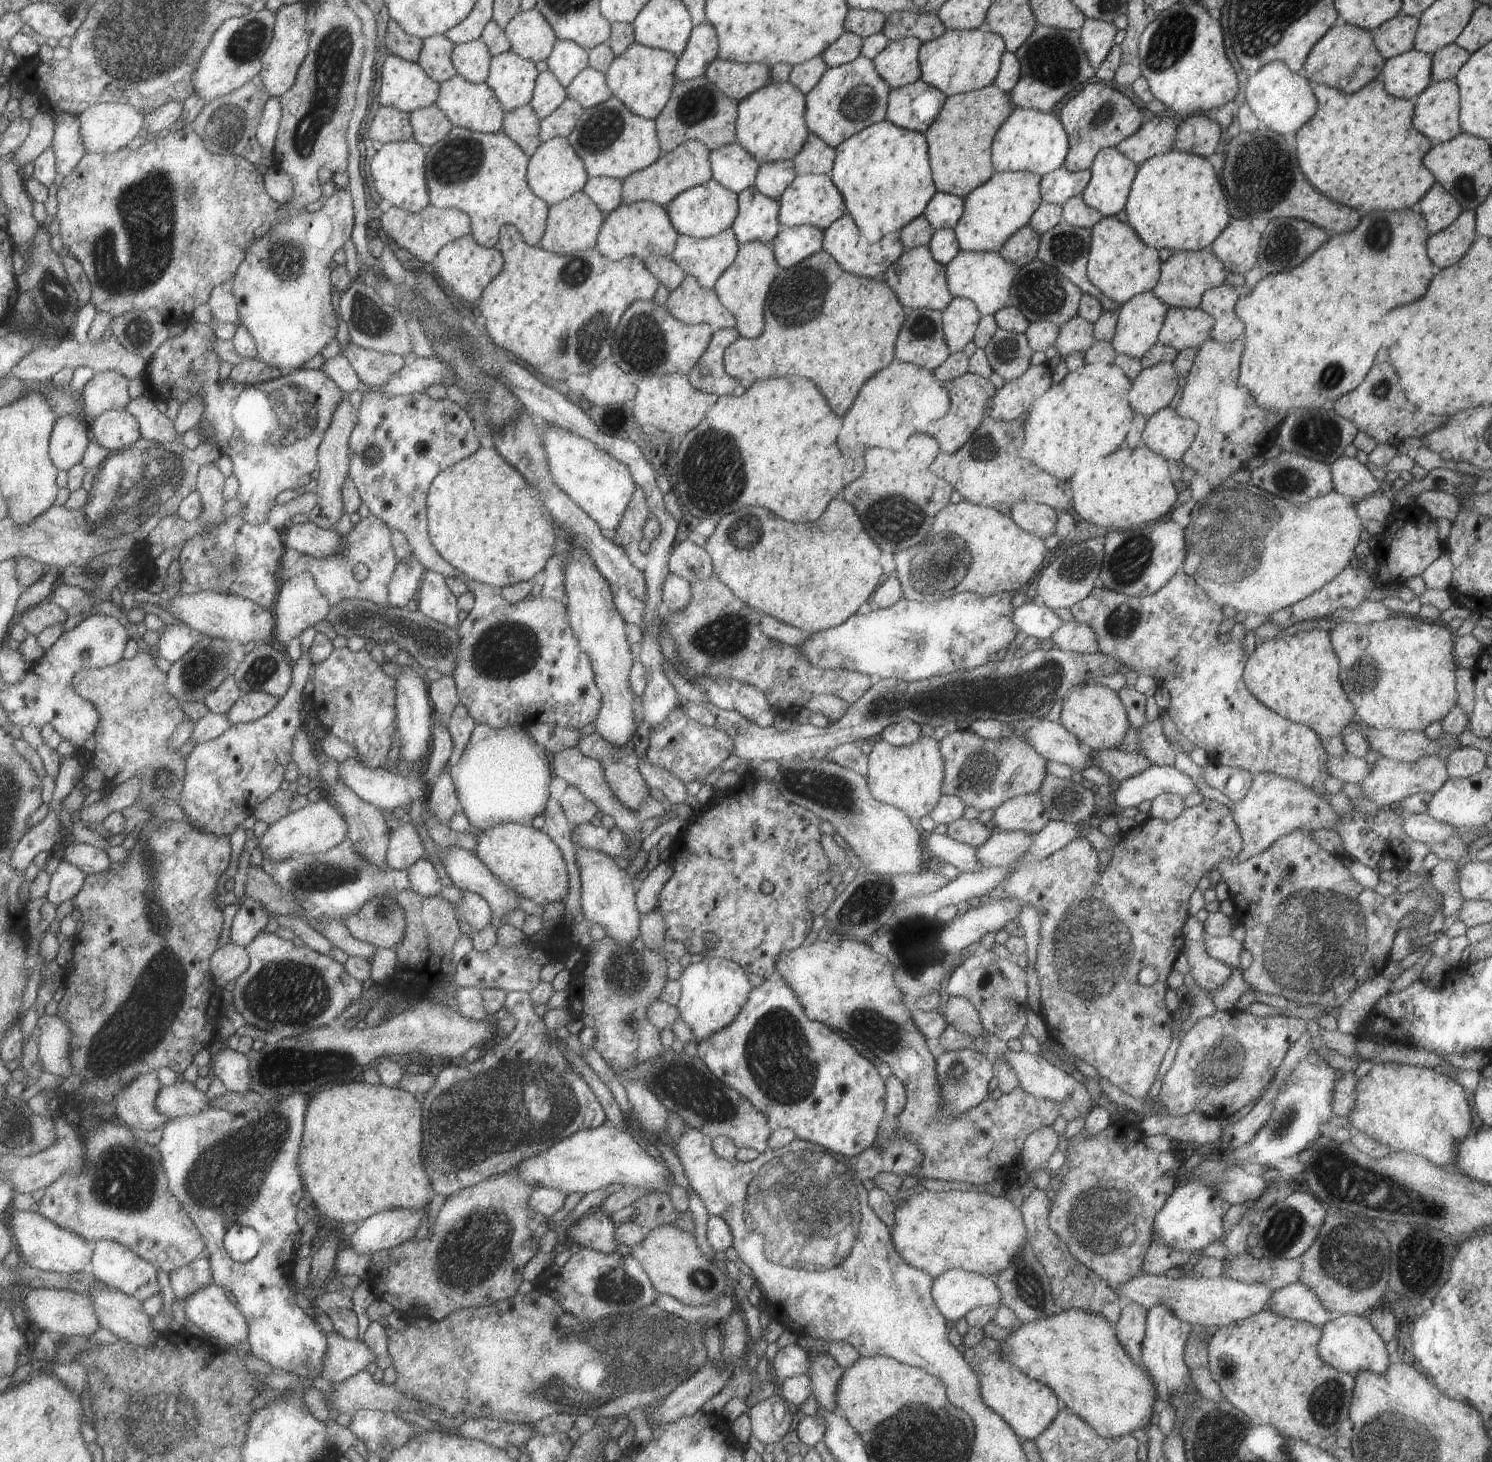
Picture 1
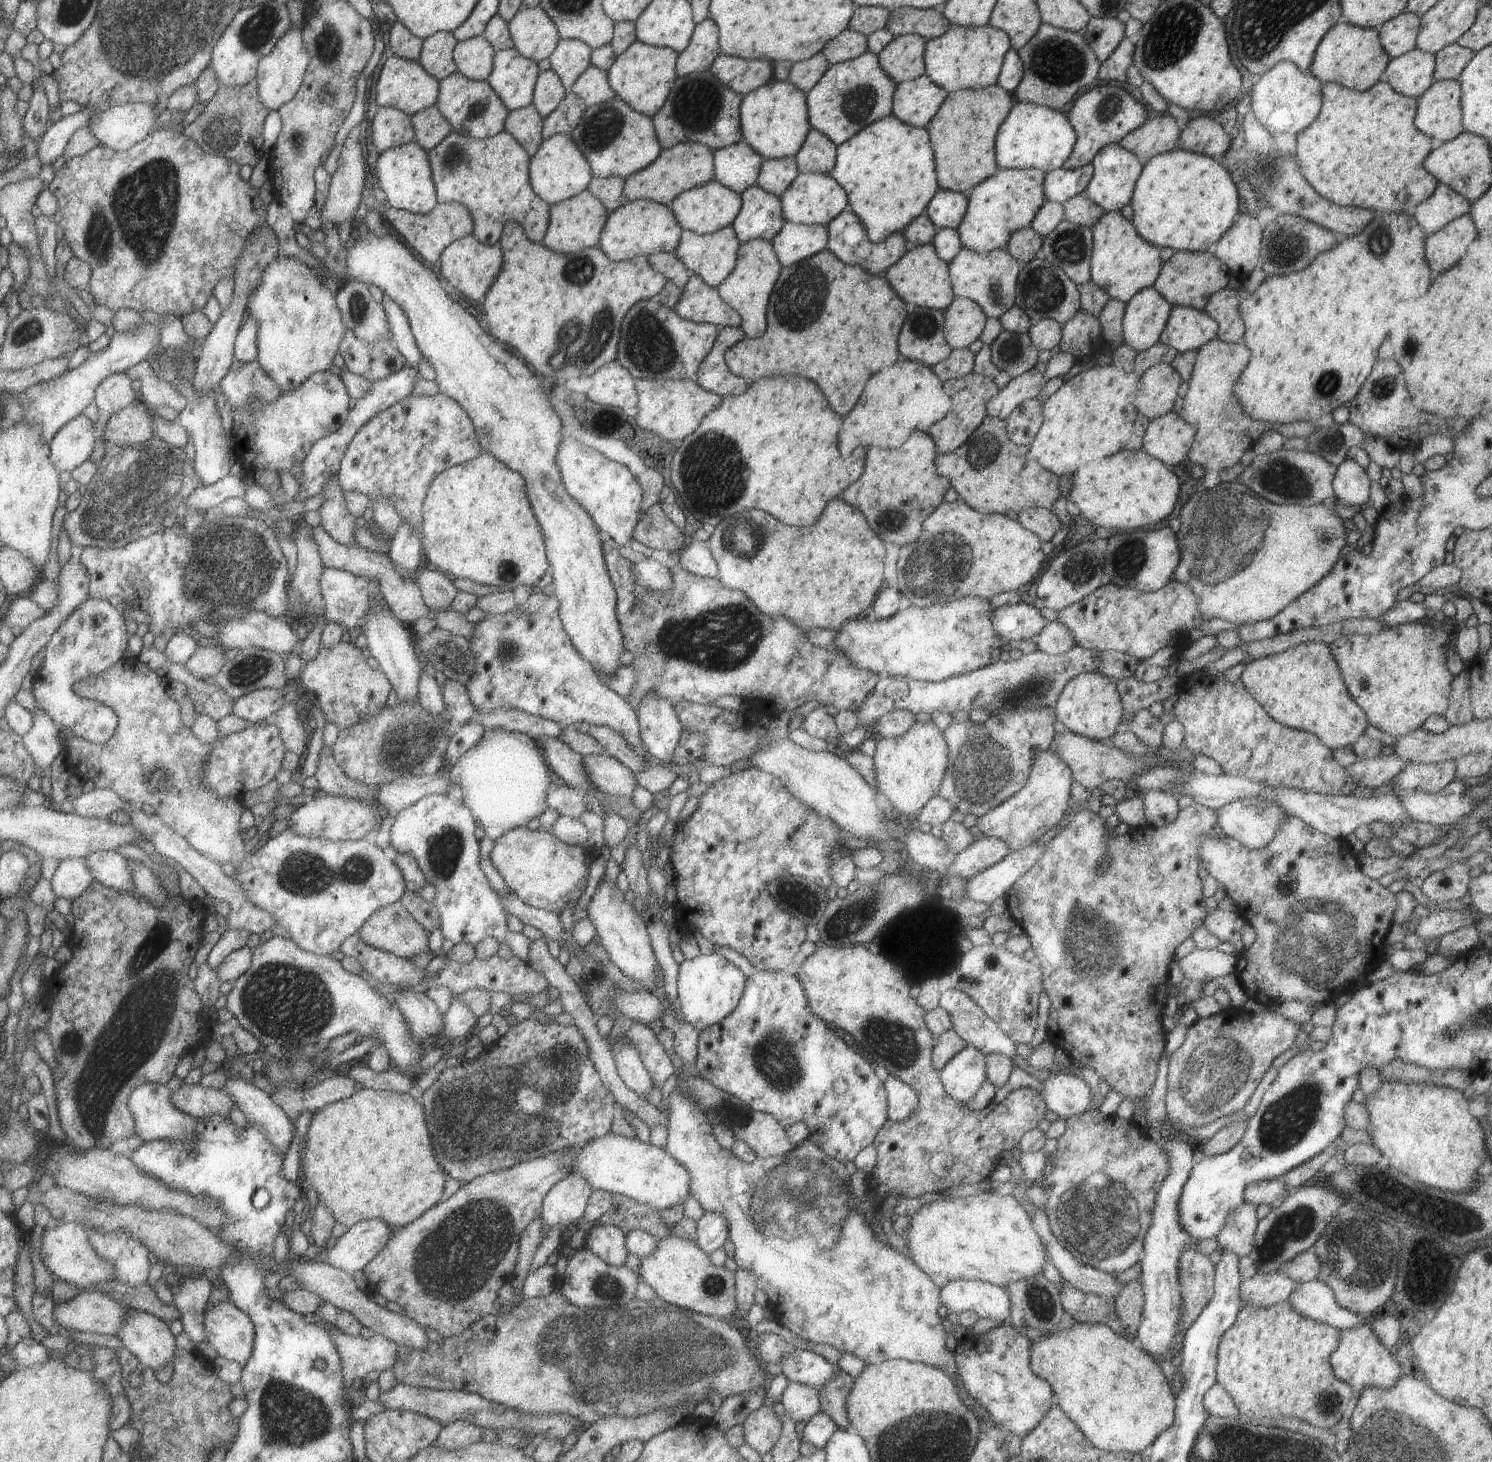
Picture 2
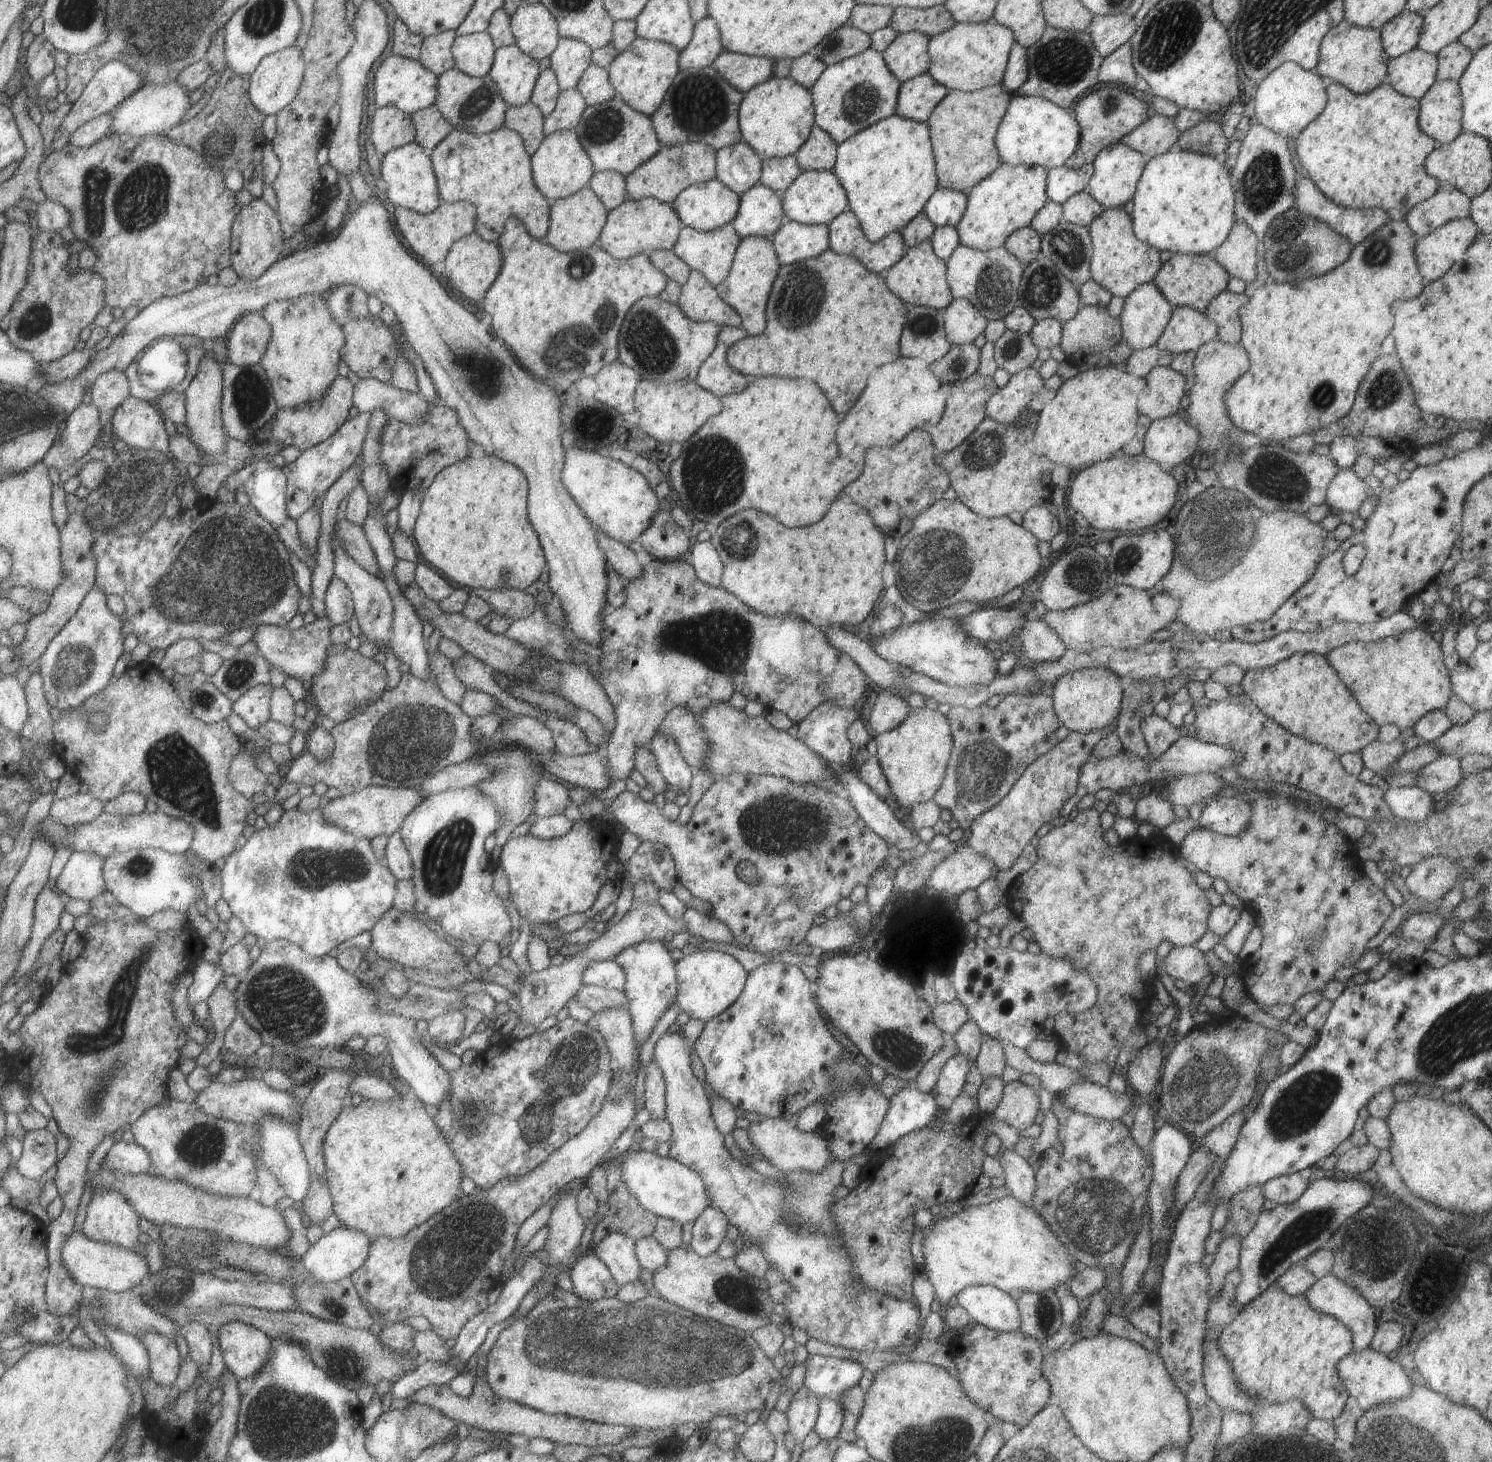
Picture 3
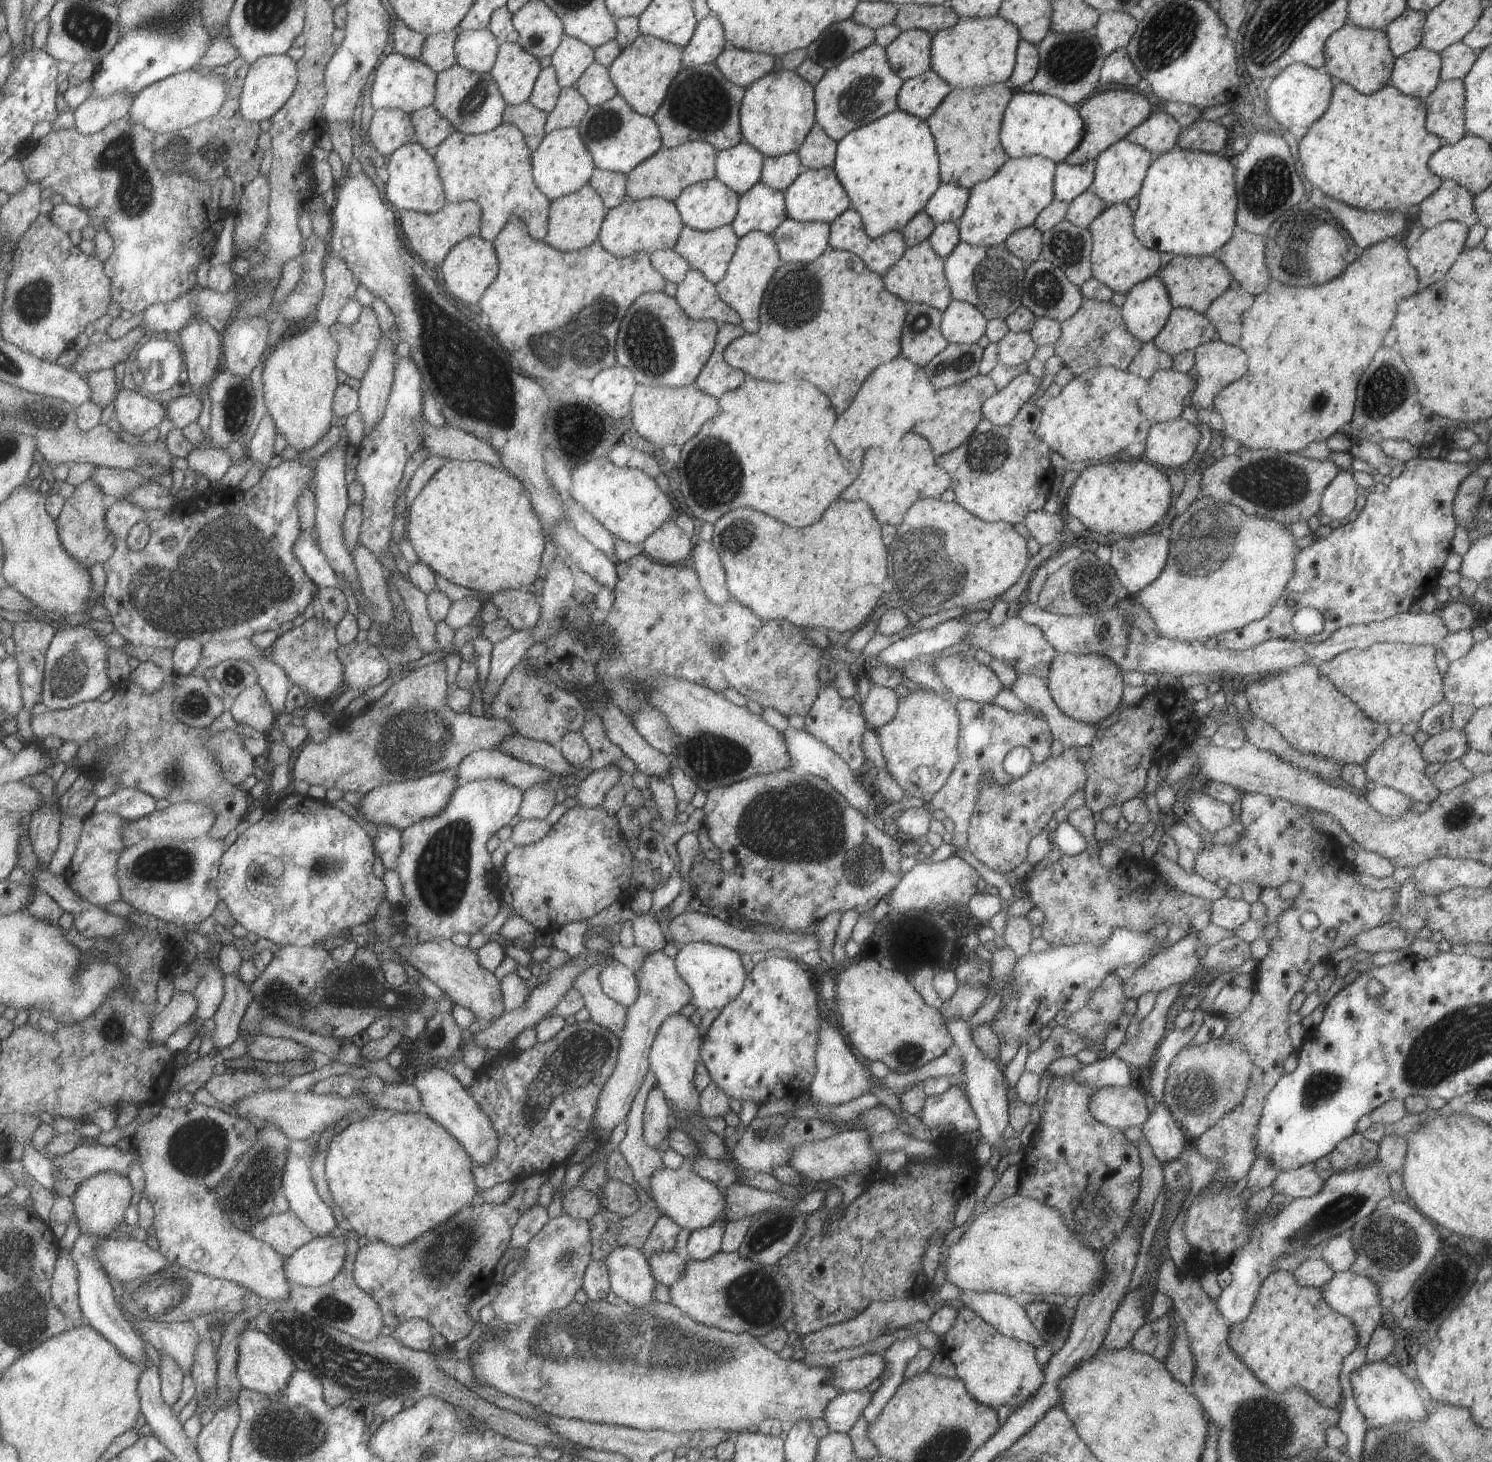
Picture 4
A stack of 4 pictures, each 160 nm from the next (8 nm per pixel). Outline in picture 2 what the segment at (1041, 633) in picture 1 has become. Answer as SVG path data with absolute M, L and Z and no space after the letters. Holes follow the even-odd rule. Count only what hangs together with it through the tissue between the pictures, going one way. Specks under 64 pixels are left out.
M1017 603L999 606L991 612L993 632L1003 643L1013 645L1022 640L1031 639L1047 620L1038 612L1039 605Z

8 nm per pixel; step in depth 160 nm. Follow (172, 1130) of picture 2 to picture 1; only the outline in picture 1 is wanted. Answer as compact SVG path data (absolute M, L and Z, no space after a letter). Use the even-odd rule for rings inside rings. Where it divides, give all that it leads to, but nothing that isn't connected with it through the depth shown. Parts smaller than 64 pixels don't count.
M147 1072L129 1080L113 1098L117 1120L131 1129L145 1132L161 1128L169 1120L165 1114L155 1110L155 1098L161 1087L156 1072Z

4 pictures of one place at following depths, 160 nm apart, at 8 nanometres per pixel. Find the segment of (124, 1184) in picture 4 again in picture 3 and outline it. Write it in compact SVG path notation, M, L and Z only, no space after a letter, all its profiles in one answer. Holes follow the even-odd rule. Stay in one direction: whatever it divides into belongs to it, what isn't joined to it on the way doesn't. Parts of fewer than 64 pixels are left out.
M99 1190L88 1204L84 1232L98 1242L109 1242L136 1252L139 1216L119 1190Z

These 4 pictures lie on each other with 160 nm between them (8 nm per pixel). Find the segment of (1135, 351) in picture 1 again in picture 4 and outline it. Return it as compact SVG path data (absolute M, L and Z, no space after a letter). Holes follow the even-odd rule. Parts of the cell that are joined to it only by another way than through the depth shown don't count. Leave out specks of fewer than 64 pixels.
M1156 273L1126 293L1121 317L1129 334L1143 344L1159 335L1171 310L1167 290Z

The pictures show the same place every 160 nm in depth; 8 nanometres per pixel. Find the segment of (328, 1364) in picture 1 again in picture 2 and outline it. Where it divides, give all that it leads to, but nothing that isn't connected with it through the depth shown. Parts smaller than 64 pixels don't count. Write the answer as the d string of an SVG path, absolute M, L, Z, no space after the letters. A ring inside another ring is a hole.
M337 1329L331 1340L339 1354L346 1390L350 1389L349 1384L355 1378L361 1380L368 1372L380 1373L391 1369L397 1358L397 1344L383 1336L363 1339L360 1335L347 1335Z

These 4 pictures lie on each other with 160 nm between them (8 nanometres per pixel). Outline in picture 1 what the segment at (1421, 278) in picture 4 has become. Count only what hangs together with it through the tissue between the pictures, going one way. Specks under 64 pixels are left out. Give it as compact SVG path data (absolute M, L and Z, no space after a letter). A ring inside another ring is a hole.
M1461 210L1442 231L1429 234L1426 253L1437 269L1455 264L1476 239L1474 210Z

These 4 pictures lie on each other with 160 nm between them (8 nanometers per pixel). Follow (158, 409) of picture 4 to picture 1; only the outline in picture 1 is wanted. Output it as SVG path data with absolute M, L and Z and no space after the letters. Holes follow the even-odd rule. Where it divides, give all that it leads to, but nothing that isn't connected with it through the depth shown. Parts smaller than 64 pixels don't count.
M112 409L94 417L91 433L101 447L112 452L129 447L141 437L138 421L124 409Z

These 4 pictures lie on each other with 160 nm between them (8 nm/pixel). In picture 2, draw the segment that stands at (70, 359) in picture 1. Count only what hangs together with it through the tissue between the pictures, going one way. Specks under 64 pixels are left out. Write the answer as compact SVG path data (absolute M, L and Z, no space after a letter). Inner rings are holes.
M141 360L127 368L124 374L130 380L139 380L141 387L138 398L142 399L151 411L157 407L168 407L177 413L181 412L185 408L185 398L171 386L171 383L159 380L153 374L153 368L154 366L147 361Z

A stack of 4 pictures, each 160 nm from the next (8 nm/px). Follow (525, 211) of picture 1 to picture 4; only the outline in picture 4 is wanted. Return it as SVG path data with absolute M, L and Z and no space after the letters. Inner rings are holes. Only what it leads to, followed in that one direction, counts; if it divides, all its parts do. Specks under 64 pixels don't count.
M501 123L485 134L467 135L461 132L451 132L437 147L432 156L446 203L472 201L482 209L480 218L480 238L492 243L495 236L501 232L505 222L512 216L517 216L527 226L528 236L537 241L543 241L547 232L550 201L539 191L533 181L531 169L531 151L525 143L523 134L514 125Z

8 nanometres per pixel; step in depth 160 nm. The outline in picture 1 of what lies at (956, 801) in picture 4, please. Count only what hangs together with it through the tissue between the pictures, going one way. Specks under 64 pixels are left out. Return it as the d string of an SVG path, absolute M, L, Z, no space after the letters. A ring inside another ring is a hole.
M1031 717L1028 721L1007 724L1012 737L1000 742L980 737L969 729L957 729L947 734L938 741L945 764L940 794L956 796L966 807L983 812L989 808L995 809L1015 796L1039 790L1045 775L1046 760L1035 752L1031 744L1027 744L1023 732L1043 719Z

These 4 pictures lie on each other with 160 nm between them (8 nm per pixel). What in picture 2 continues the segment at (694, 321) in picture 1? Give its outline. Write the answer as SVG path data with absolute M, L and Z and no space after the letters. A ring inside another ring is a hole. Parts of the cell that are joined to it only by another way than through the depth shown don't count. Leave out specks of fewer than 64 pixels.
M691 274L682 289L673 309L677 316L695 323L708 323L717 328L740 327L739 314L727 307L716 288L707 286L697 274Z

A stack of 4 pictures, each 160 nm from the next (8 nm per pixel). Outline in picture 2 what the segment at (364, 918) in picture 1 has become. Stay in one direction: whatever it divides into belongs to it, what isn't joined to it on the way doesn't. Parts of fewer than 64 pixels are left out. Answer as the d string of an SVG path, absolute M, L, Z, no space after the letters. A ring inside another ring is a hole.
M398 901L375 910L357 935L368 946L401 959L429 951L429 934Z

